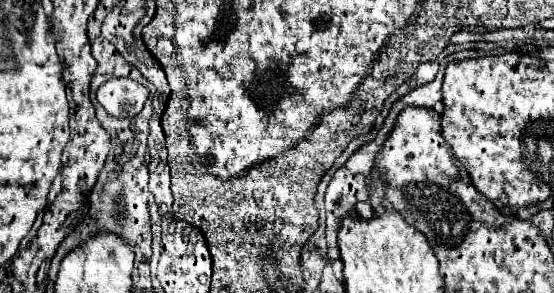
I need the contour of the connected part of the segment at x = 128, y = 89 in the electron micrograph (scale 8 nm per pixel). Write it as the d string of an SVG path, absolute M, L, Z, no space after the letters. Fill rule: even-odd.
M111 78L99 92L99 104L115 118L133 118L143 110L149 90L131 78Z

